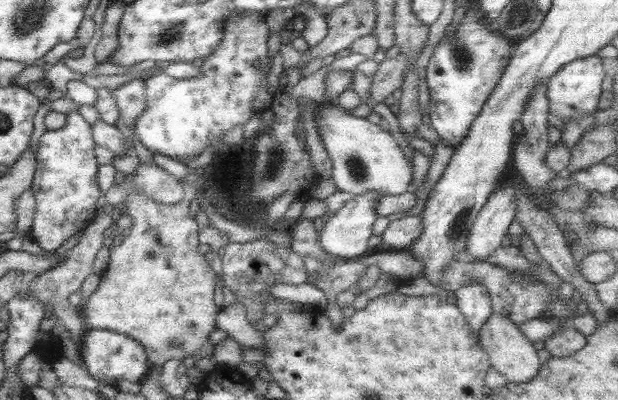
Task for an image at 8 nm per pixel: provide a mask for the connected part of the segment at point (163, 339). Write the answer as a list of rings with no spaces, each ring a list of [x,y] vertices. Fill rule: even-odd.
[[[189,173],[186,179],[182,201],[177,204],[161,204],[138,192],[127,197],[123,202],[126,206],[123,213],[132,218],[130,234],[120,243],[110,243],[111,257],[106,272],[100,275],[99,287],[81,308],[83,321],[89,329],[118,332],[143,346],[149,363],[149,371],[144,374],[143,380],[153,367],[162,367],[167,360],[182,362],[187,357],[193,357],[198,361],[213,355],[214,345],[209,341],[209,335],[215,331],[215,322],[222,309],[215,306],[214,300],[217,277],[205,255],[197,249],[200,228],[195,217],[188,213],[188,206],[202,186],[203,178]]]

